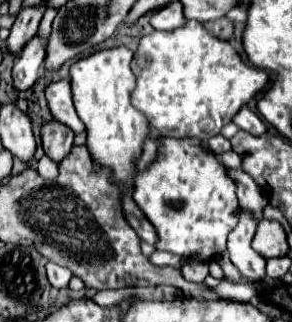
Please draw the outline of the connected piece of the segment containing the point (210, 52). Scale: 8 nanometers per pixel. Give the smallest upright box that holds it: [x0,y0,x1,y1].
[131,20,269,142]

